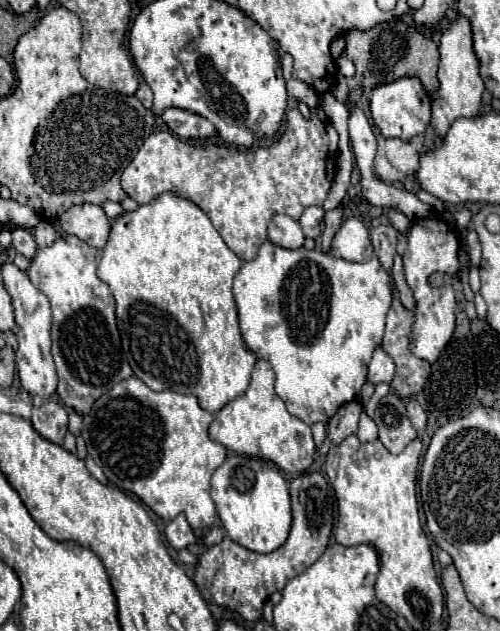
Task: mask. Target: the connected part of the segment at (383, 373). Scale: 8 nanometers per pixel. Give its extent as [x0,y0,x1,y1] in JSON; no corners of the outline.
[369,347,395,383]

